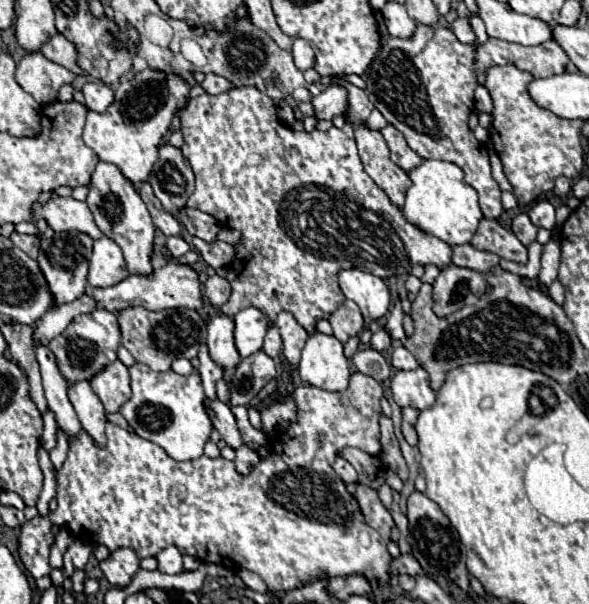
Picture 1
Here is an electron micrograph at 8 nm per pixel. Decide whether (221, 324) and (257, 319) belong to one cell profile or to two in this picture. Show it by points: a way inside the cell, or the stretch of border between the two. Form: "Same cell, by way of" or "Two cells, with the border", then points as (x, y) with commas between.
Two cells, with the border (234, 319), (234, 343), (236, 344), (237, 352), (241, 355), (241, 359)

